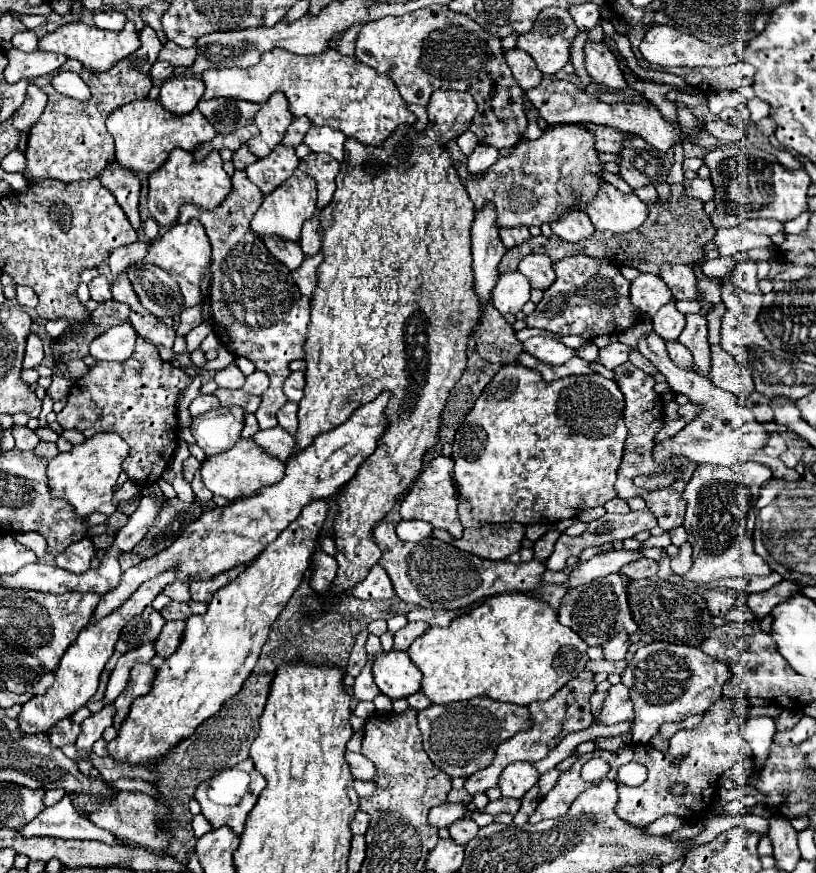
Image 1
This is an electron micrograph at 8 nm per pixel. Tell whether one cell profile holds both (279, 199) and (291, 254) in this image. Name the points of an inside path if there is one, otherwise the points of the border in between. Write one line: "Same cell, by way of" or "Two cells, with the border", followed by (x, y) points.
Two cells, with the border (263, 239), (278, 237), (281, 238), (283, 241), (300, 243)

